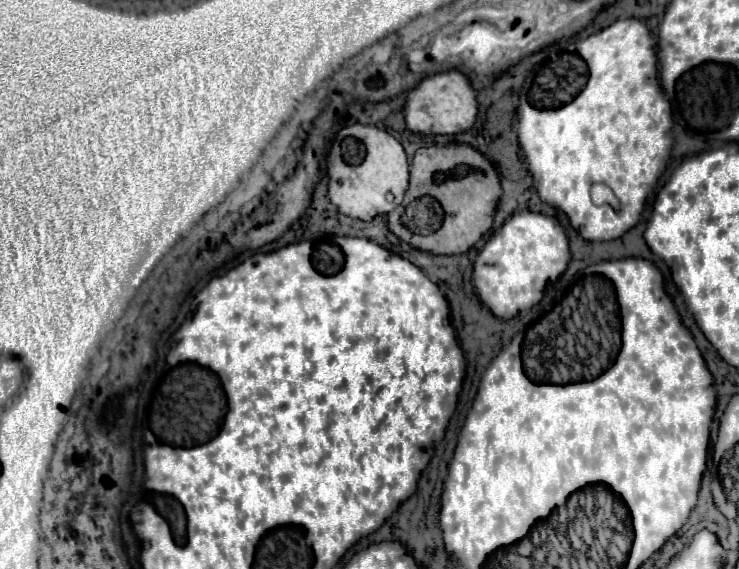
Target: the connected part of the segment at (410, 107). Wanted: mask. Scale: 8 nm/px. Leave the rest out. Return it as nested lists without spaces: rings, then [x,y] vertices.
[[[452,70],[436,76],[424,78],[414,90],[408,92],[406,104],[404,104],[404,118],[406,128],[414,134],[460,134],[472,128],[476,120],[478,104],[476,104],[476,92],[464,78],[464,74]]]

